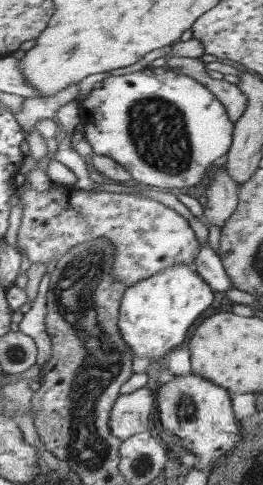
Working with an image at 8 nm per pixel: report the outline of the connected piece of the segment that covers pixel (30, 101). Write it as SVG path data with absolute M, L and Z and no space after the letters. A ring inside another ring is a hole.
M75 83L54 97L26 97L22 102L22 110L18 112L18 124L20 127L26 128L27 135L31 135L36 121L48 118L56 119L58 109L73 101L74 97L78 95L78 91L80 91L80 85Z

